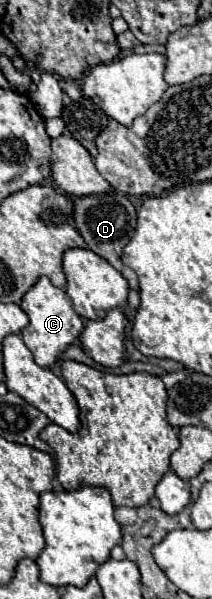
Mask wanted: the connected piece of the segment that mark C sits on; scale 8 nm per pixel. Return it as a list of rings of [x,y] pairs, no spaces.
[[[42,276],[26,294],[22,300],[22,310],[28,314],[30,324],[20,332],[22,340],[26,342],[26,346],[30,348],[34,362],[38,366],[52,366],[56,362],[56,358],[70,346],[76,342],[76,338],[82,334],[84,330],[84,322],[82,318],[74,312],[72,302],[68,298],[68,294],[62,288],[56,288],[46,276]]]

